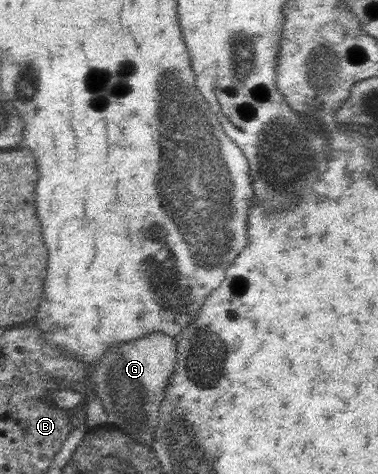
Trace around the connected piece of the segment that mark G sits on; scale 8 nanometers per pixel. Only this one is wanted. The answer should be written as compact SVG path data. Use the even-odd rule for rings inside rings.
M164 332L112 344L90 371L96 395L109 415L108 424L124 431L135 441L152 447L160 404L176 369L177 355L176 341Z

